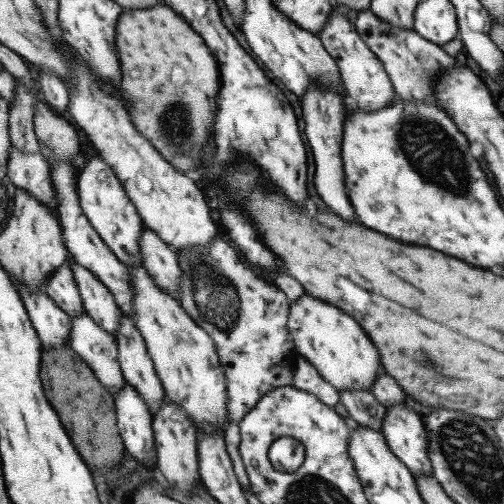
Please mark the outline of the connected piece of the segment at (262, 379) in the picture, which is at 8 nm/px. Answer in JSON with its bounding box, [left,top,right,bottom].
[175,234,297,491]

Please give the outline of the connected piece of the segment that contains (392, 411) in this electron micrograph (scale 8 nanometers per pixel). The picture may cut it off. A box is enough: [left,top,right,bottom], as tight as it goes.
[381,403,431,476]

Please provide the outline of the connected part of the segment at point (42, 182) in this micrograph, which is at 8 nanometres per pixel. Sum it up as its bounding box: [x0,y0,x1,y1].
[9,146,60,218]

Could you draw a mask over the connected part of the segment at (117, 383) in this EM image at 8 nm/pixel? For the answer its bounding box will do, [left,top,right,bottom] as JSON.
[70,311,126,398]

